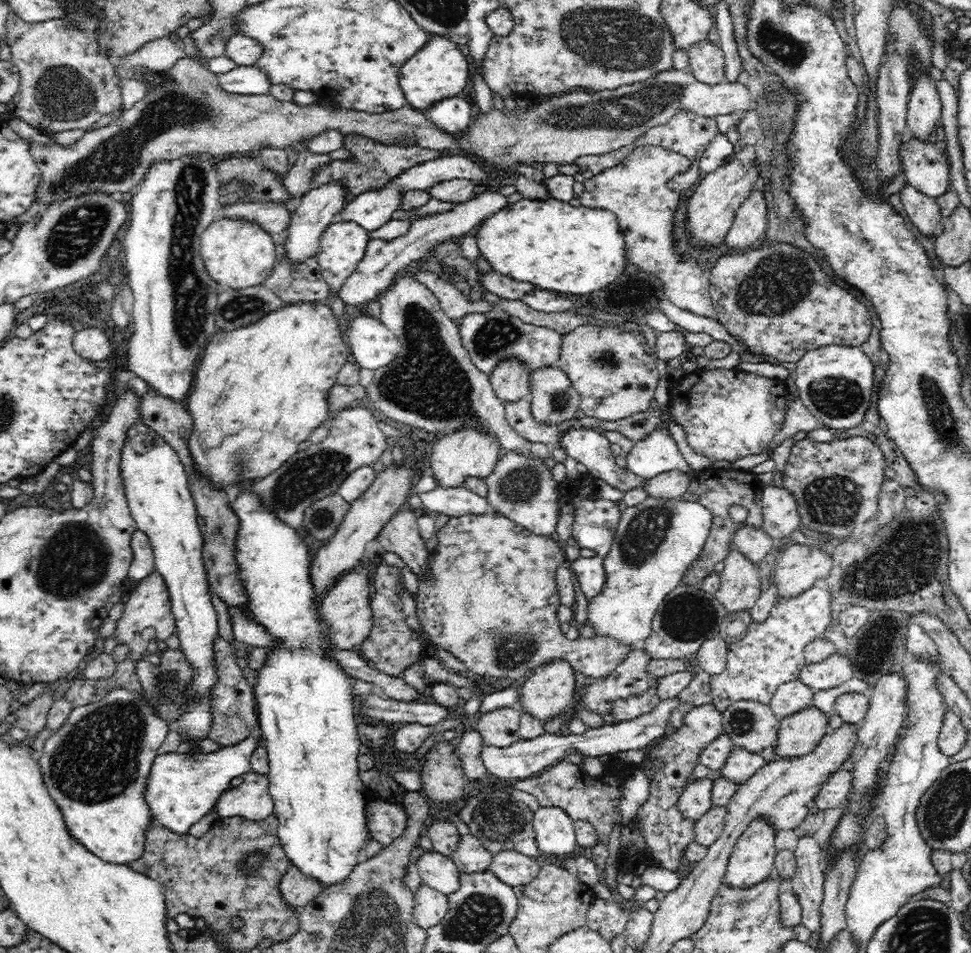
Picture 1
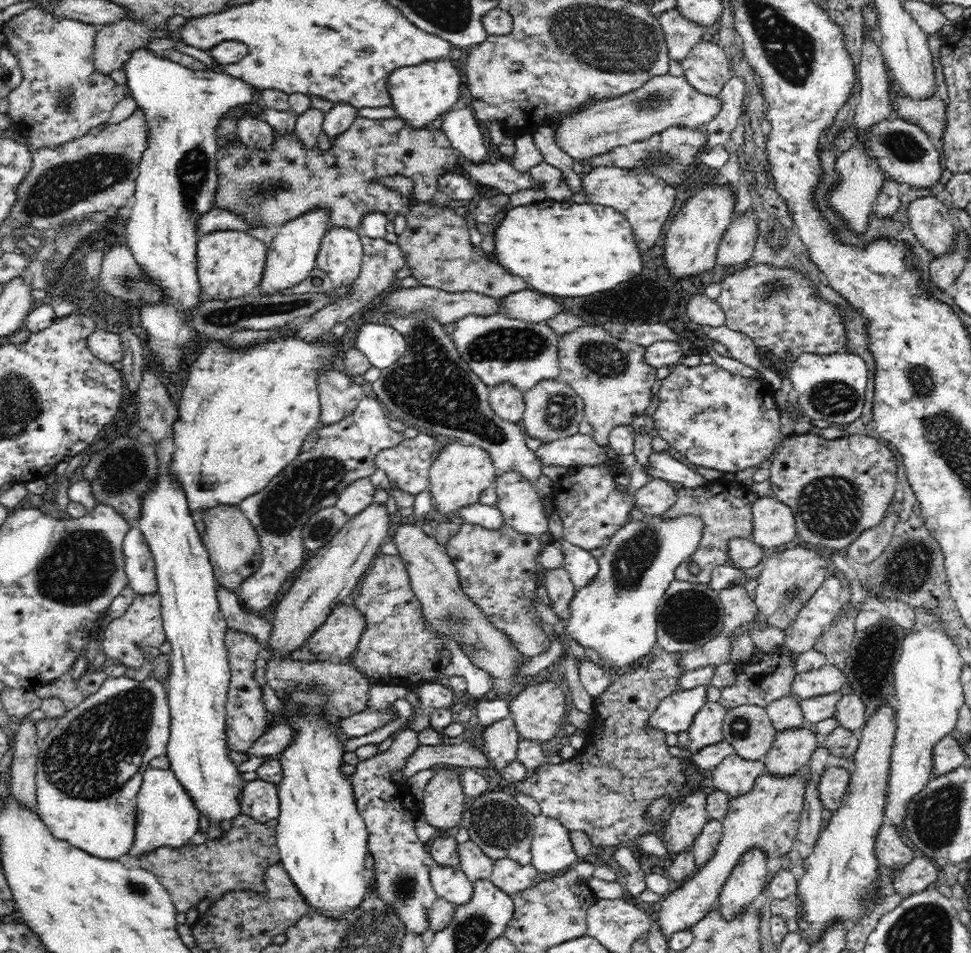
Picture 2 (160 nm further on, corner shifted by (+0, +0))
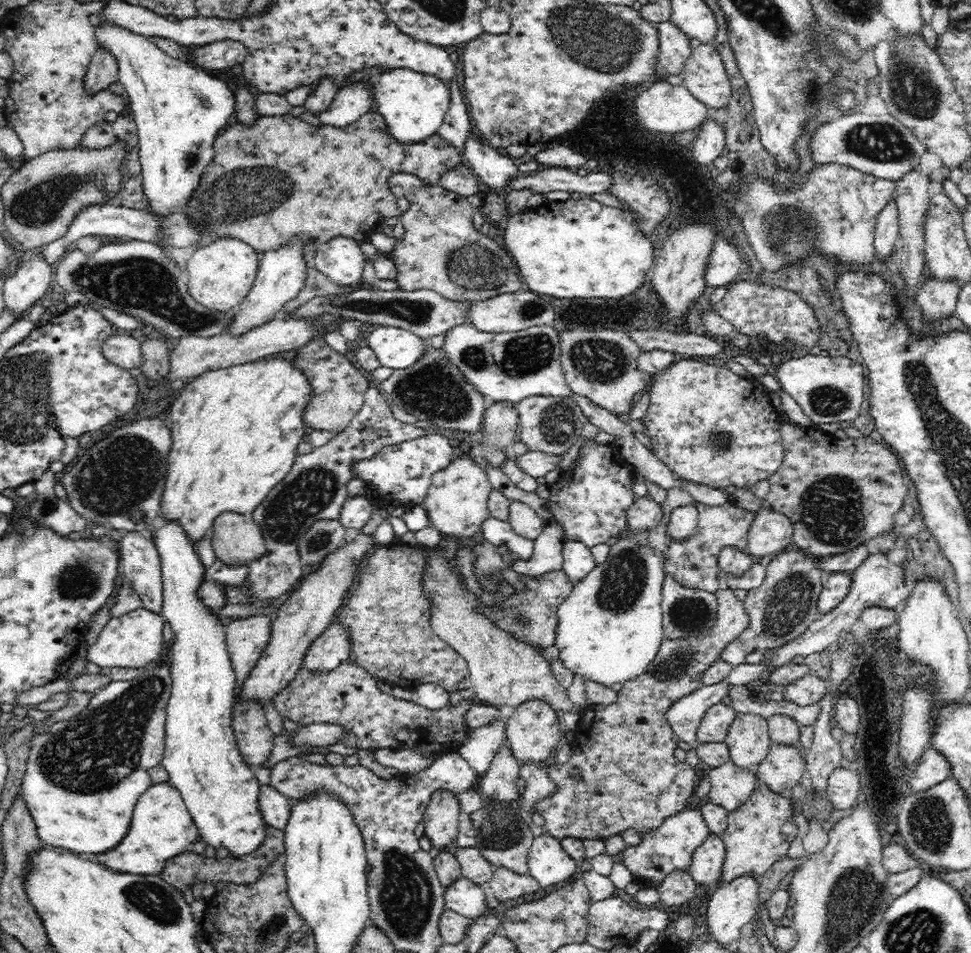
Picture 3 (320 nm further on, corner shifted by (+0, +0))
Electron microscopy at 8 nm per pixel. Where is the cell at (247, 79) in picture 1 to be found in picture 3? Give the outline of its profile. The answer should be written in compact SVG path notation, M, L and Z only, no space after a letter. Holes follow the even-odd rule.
M96 19L96 35L100 47L110 49L119 66L119 83L124 87L124 95L130 96L129 108L137 126L139 139L138 157L141 163L141 187L146 199L146 213L154 219L168 219L180 212L191 202L191 196L203 182L204 173L215 159L215 142L218 132L228 124L234 114L236 98L226 86L226 81L212 78L209 70L204 70L188 62L168 56L149 37L136 34L114 23Z

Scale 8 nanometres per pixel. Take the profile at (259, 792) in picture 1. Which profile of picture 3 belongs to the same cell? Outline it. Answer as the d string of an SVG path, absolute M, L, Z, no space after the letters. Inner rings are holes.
M272 785L260 786L260 796L258 796L258 807L264 817L267 826L284 830L285 824L289 818L289 806L291 805L289 797L284 796Z

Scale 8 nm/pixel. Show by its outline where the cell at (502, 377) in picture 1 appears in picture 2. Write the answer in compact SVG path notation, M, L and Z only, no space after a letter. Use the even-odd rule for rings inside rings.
M509 382L496 384L489 389L489 400L494 411L504 420L518 426L525 411L523 393Z

